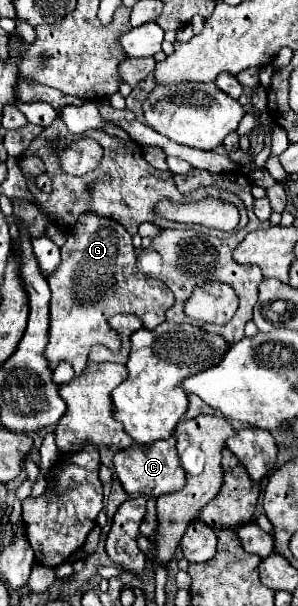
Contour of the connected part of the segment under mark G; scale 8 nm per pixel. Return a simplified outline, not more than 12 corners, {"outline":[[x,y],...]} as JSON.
{"outline":[[91,213],[67,233],[51,289],[53,371],[84,371],[107,321],[165,321],[175,297],[135,267],[131,235]]}

